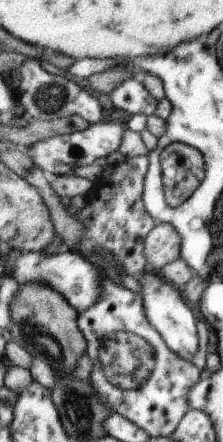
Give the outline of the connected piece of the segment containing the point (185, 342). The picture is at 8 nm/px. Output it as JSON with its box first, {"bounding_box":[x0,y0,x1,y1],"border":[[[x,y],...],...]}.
{"bounding_box":[139,272,197,362],"border":[[[145,272],[139,277],[139,281],[149,324],[161,335],[169,350],[190,362],[193,358],[193,352],[197,350],[196,321],[191,310],[181,299],[177,289],[171,284],[167,284],[157,273]]]}

